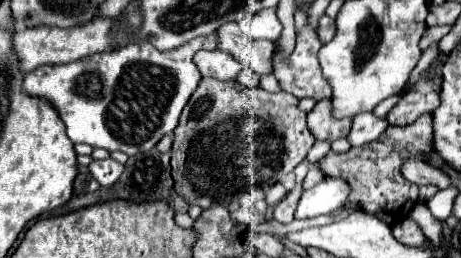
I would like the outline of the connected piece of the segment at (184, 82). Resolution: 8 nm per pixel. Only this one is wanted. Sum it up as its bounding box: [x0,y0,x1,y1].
[24,34,218,156]

